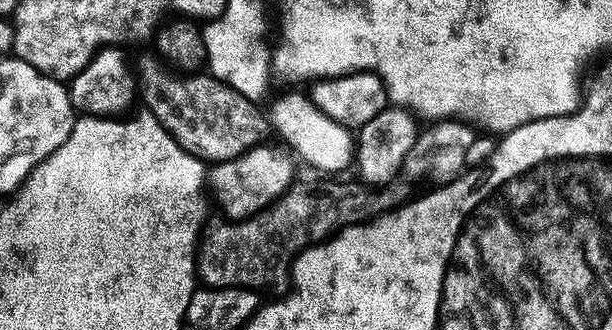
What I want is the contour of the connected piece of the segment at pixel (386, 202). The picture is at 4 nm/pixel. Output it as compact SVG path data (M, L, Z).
M354 180L354 182L325 181L329 182L305 182L302 186L294 185L272 204L264 206L258 214L252 214L249 218L221 220L218 226L210 225L202 233L197 247L197 272L200 281L206 287L241 286L245 290L260 291L261 286L270 286L273 290L281 290L277 292L288 291L291 286L293 262L297 255L303 253L309 246L315 246L327 238L332 238L338 230L345 226L378 218L381 214L388 213L389 210L404 206L411 198L409 186L407 183L401 182L402 180L394 180L389 185L380 188L366 186L360 180Z

